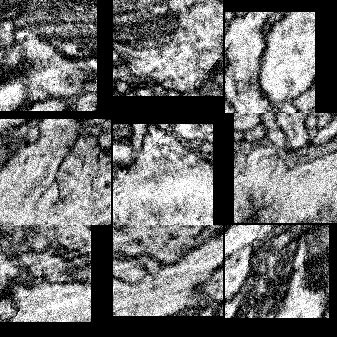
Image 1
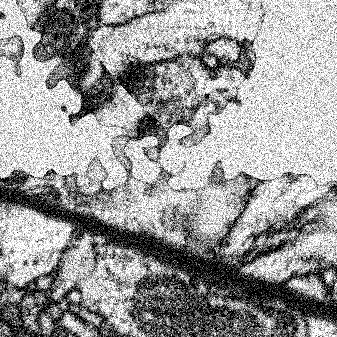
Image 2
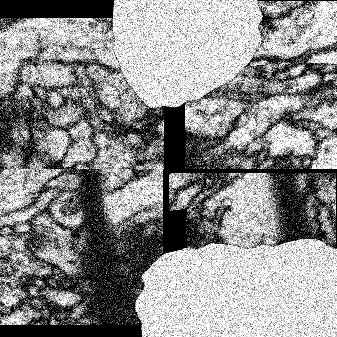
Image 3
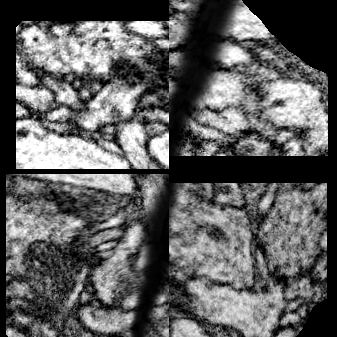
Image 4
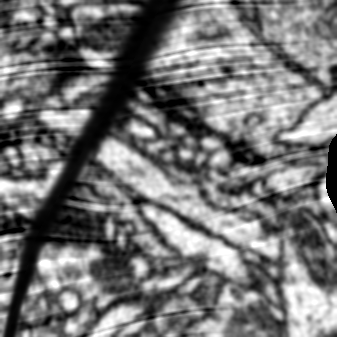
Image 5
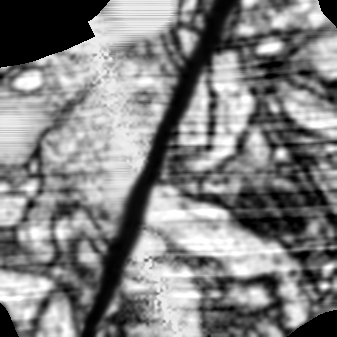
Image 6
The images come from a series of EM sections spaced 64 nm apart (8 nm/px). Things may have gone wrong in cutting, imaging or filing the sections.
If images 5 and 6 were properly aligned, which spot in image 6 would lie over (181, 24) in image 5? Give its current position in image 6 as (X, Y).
(93, 184)

